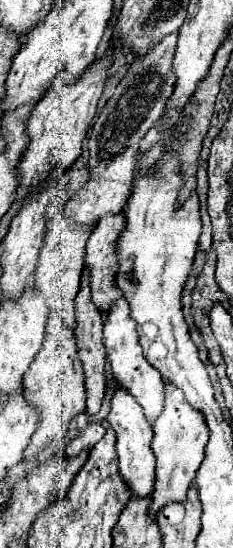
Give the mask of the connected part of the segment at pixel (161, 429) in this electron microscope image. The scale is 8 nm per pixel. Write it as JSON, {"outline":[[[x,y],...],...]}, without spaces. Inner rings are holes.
{"outline":[[[166,384],[166,402],[164,412],[156,420],[154,428],[154,440],[152,450],[156,456],[156,482],[152,492],[152,502],[148,506],[148,516],[156,520],[158,510],[168,502],[182,502],[194,482],[194,474],[200,468],[204,460],[204,448],[208,442],[208,426],[204,422],[204,416],[196,412],[184,398],[184,394]]]}

